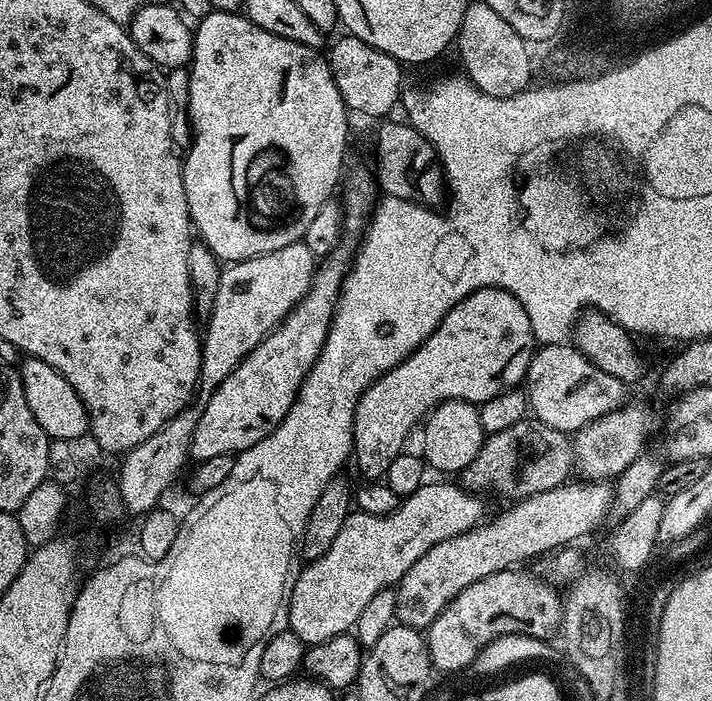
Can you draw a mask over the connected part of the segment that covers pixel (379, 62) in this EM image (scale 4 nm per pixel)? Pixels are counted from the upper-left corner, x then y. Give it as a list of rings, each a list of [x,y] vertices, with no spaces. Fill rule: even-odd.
[[[341,35],[341,40],[333,46],[328,56],[328,64],[334,74],[334,82],[338,86],[338,94],[342,94],[342,102],[349,113],[360,116],[384,116],[392,107],[402,100],[402,85],[405,83],[402,65],[399,60],[390,58],[390,54],[382,54],[382,50],[374,50],[362,38]]]

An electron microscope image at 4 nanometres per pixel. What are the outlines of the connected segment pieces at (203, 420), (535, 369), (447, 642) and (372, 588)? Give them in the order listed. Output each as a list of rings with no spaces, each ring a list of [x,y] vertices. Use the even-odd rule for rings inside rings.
[[[341,246],[332,255],[325,256],[319,261],[310,290],[292,307],[288,317],[246,356],[244,361],[228,375],[226,382],[222,382],[222,386],[214,390],[209,400],[203,401],[198,426],[192,435],[193,461],[199,462],[206,458],[232,456],[245,452],[250,446],[254,446],[254,442],[262,442],[262,438],[269,436],[280,425],[280,421],[296,401],[296,395],[300,393],[306,374],[310,374],[326,342],[326,334],[332,325],[336,306],[340,303],[340,292],[344,288],[344,278],[350,267],[350,252],[347,252],[346,248]]]
[[[568,342],[537,347],[532,353],[526,377],[531,415],[546,426],[569,434],[575,434],[590,422],[623,408],[629,399],[624,388],[627,388],[625,381],[594,366],[579,348]]]
[[[509,570],[507,572],[495,572],[486,578],[482,578],[478,582],[474,582],[470,586],[466,586],[466,590],[462,590],[462,594],[458,594],[448,605],[442,610],[442,614],[438,614],[438,618],[434,618],[434,622],[426,629],[426,639],[428,642],[428,656],[432,660],[432,668],[440,672],[460,672],[463,668],[471,669],[476,660],[476,656],[488,643],[496,640],[502,635],[526,635],[530,638],[551,641],[552,635],[559,633],[562,628],[564,618],[564,606],[562,596],[555,592],[554,589],[548,588],[548,584],[544,580],[539,580],[532,572],[516,572],[520,570]]]
[[[425,482],[414,494],[401,499],[398,507],[389,516],[375,516],[359,510],[349,512],[346,522],[342,522],[342,530],[338,530],[338,538],[334,538],[330,550],[322,554],[322,558],[309,560],[303,566],[300,577],[293,579],[290,591],[286,596],[286,624],[306,646],[321,644],[335,636],[351,633],[358,622],[358,614],[378,594],[378,590],[396,588],[400,579],[430,550],[430,546],[438,546],[438,542],[446,542],[446,538],[454,538],[458,534],[468,532],[485,519],[484,504],[479,495],[465,490],[459,483],[432,484]]]

